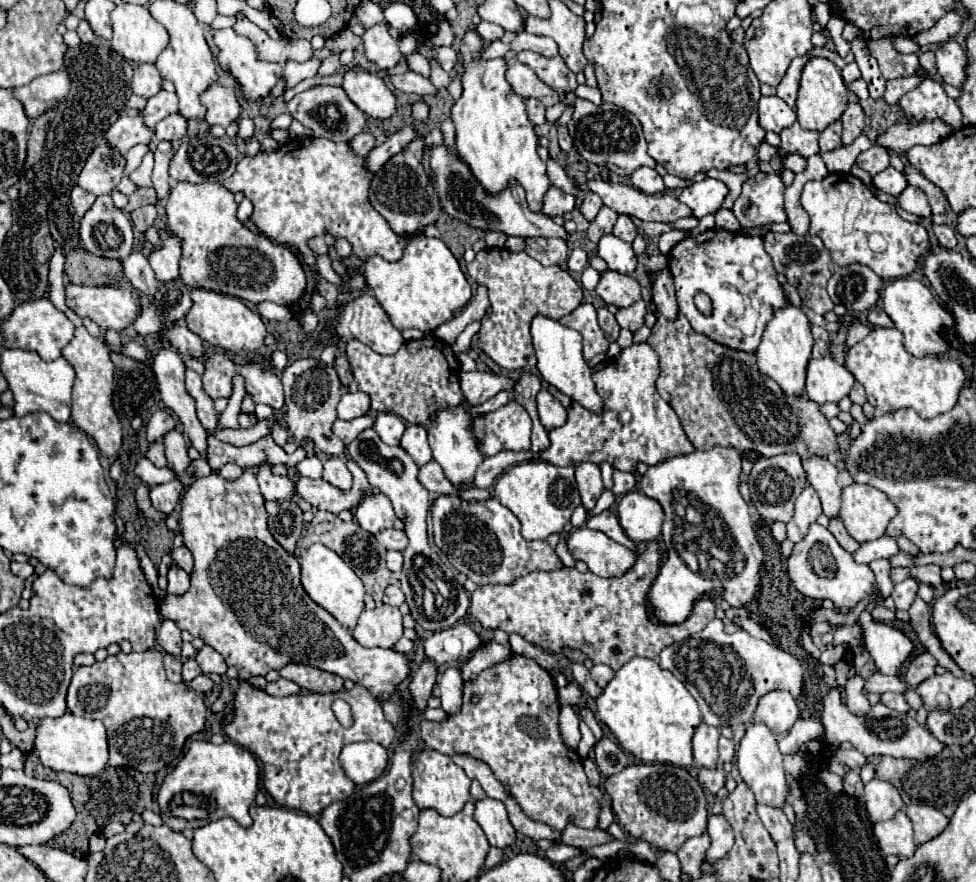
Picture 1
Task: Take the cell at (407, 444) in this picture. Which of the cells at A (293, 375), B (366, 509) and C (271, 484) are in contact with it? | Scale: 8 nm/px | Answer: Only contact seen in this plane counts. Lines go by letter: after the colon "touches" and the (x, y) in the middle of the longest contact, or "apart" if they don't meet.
A: apart
B: apart
C: apart

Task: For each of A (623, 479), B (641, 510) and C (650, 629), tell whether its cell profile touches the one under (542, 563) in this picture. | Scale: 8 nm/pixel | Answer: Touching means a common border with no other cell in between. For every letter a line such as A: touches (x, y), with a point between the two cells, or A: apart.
A: apart
B: apart
C: touches (520, 577)

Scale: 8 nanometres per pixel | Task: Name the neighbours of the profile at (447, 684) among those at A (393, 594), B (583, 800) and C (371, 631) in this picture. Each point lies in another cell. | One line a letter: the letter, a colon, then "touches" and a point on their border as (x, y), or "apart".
A: apart
B: touches (461, 701)
C: apart

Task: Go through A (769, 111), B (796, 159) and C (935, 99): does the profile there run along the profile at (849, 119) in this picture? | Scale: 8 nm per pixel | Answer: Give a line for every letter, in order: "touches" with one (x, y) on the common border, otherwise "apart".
A: apart
B: apart
C: apart

